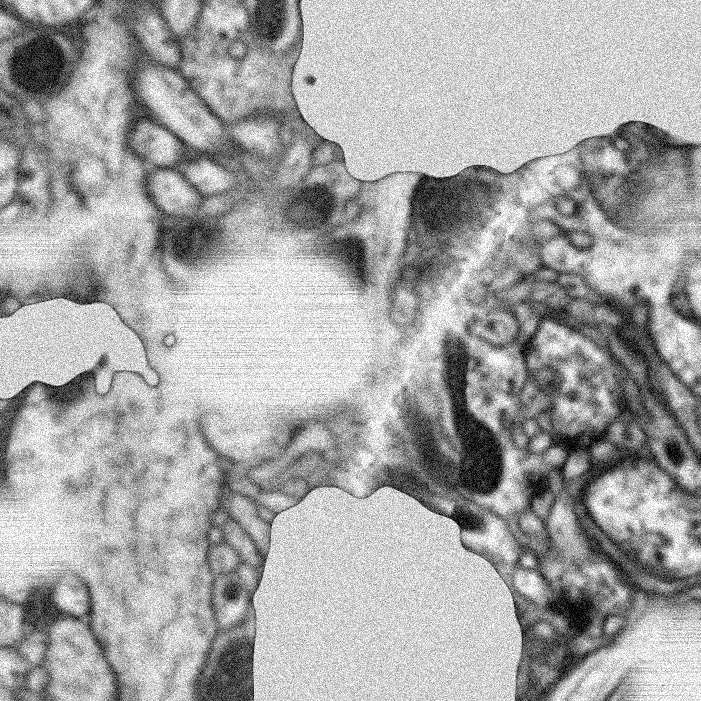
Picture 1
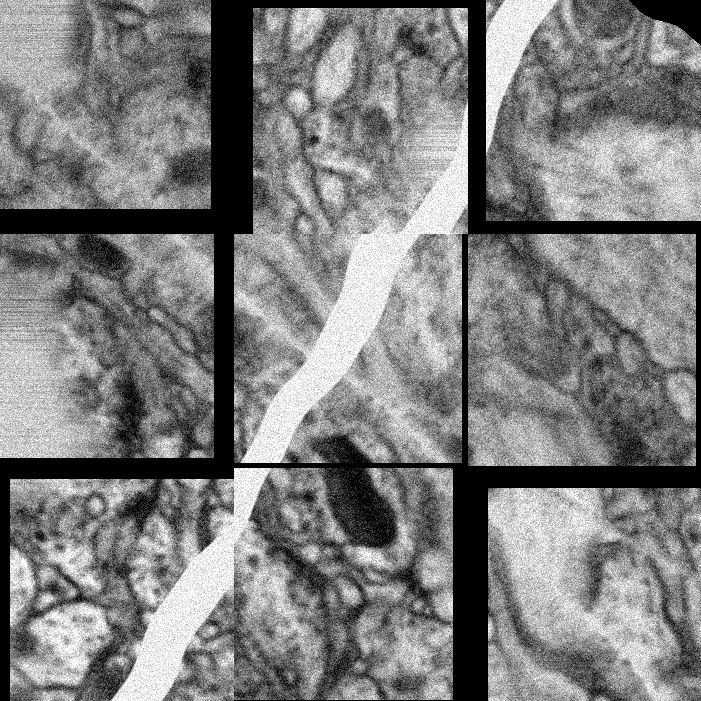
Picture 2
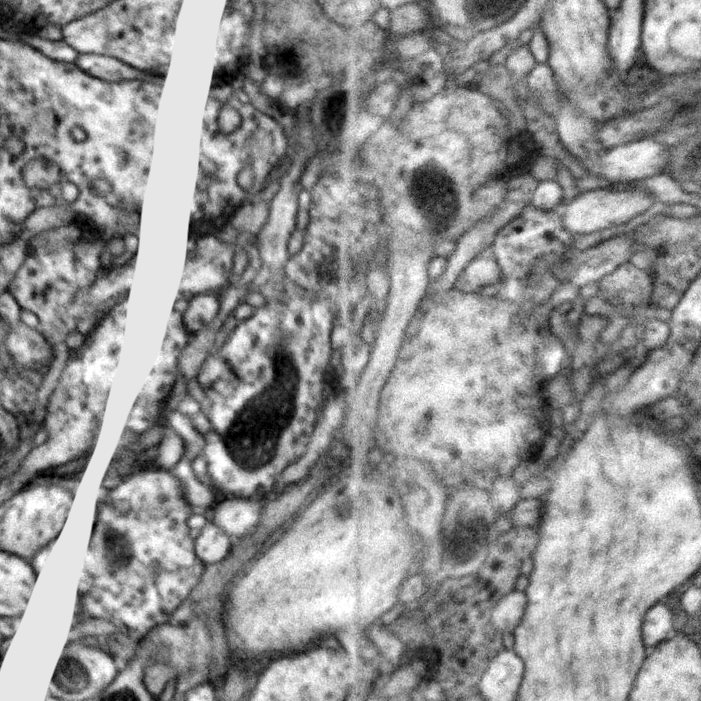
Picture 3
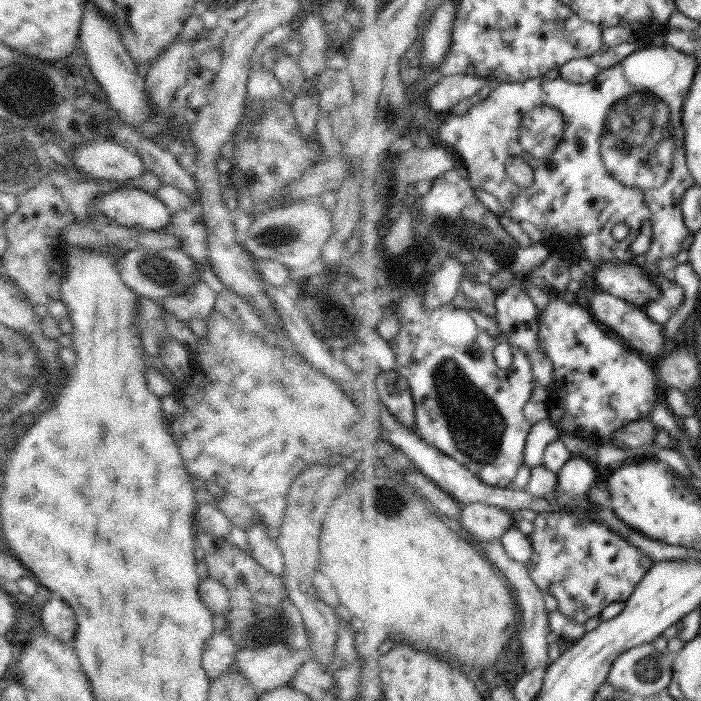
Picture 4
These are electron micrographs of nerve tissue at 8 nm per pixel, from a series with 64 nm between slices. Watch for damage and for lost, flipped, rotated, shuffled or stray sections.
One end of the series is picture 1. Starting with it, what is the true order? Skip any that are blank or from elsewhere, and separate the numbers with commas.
1, 4, 2, 3

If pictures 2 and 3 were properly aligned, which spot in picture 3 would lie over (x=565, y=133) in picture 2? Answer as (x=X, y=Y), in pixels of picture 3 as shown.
(x=648, y=418)

